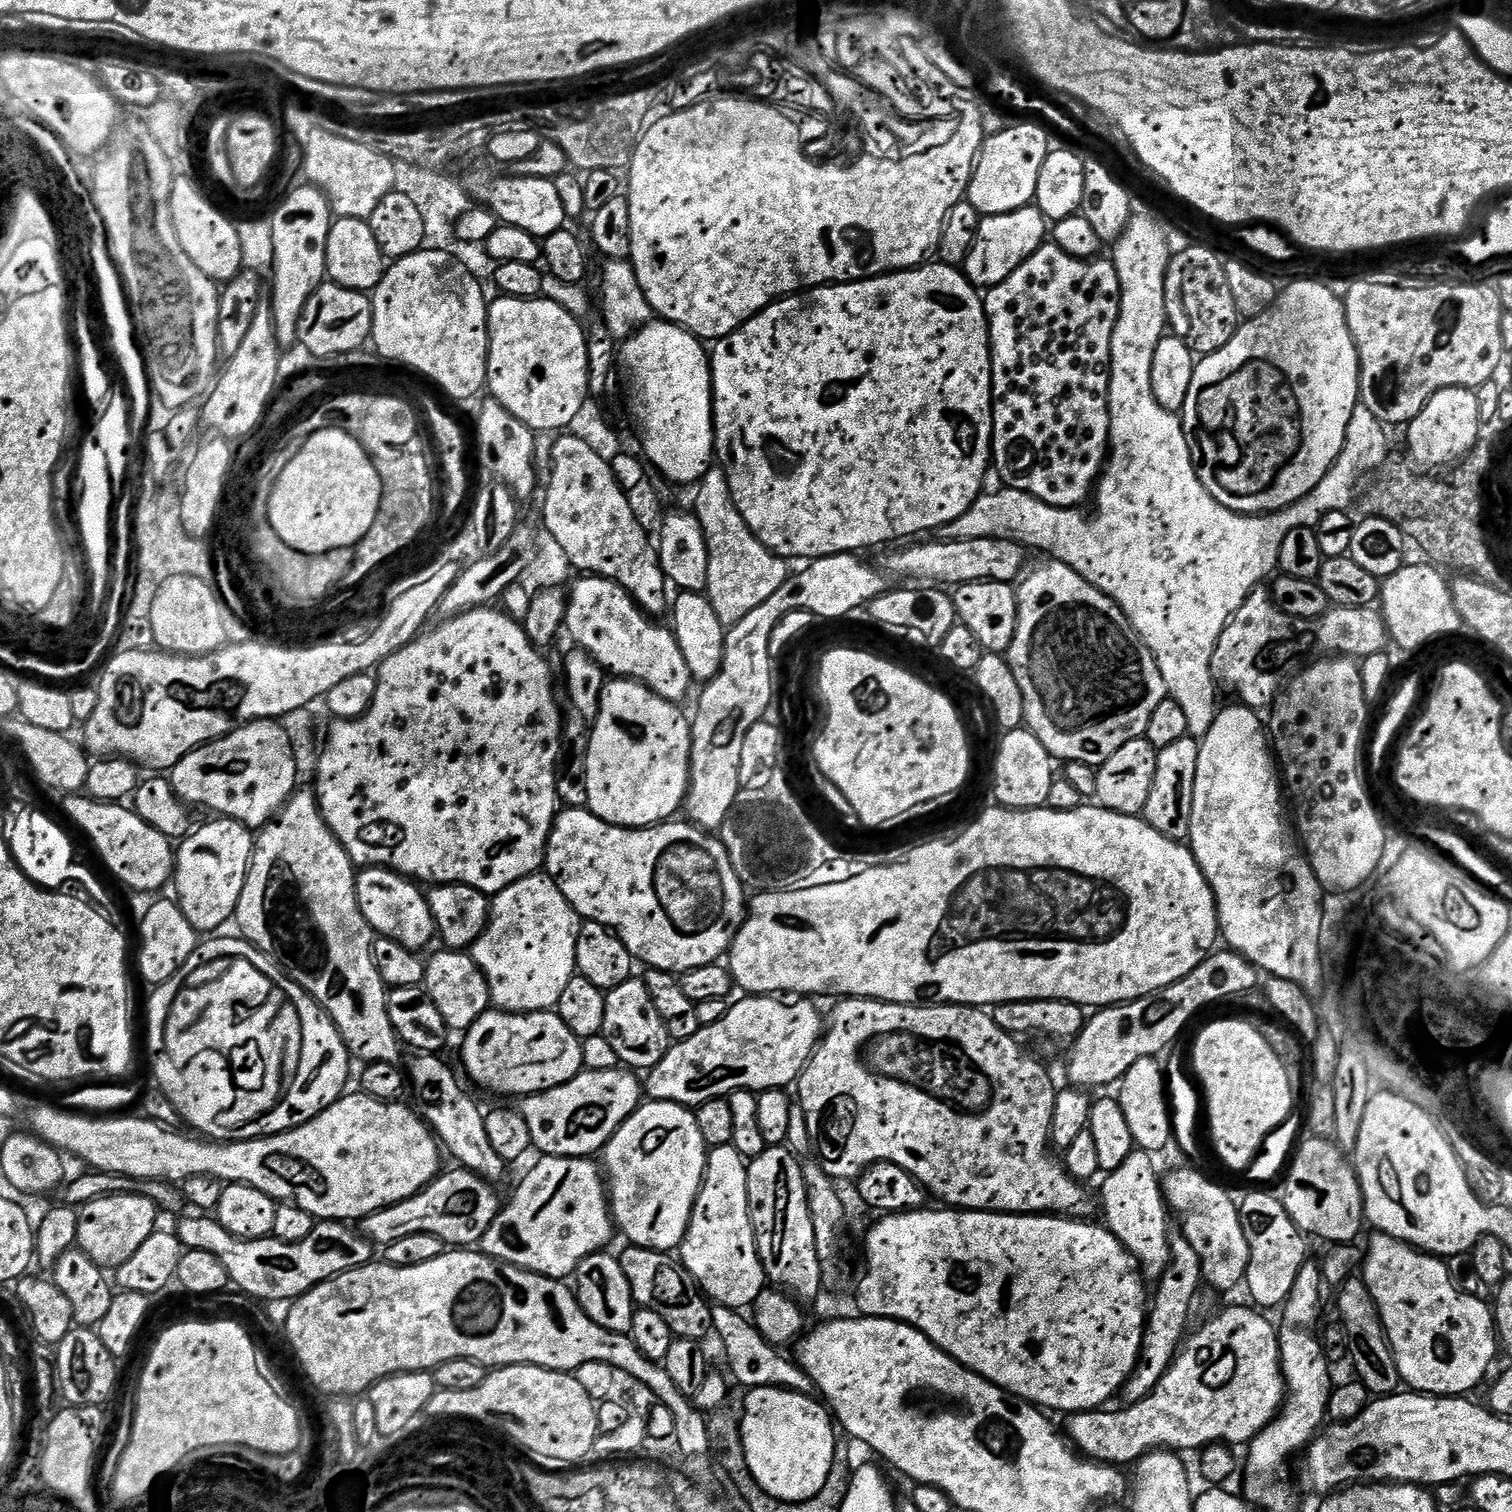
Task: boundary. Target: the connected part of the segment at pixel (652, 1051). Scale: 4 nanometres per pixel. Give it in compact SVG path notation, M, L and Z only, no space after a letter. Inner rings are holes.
M633 978L622 982L622 986L607 989L604 1001L606 1018L602 1035L608 1039L610 1046L614 1046L621 1065L632 1070L647 1070L662 1062L670 1047L668 1031L654 1006L654 1001L650 998L650 990L646 990L643 979Z

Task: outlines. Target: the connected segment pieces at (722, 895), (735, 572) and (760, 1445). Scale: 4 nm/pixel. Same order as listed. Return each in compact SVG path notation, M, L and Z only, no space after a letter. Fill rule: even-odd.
M587 807L564 808L557 811L556 821L552 824L552 833L548 839L546 872L558 886L558 890L562 890L566 902L570 902L570 906L574 906L574 910L580 915L581 921L593 920L602 926L606 926L624 943L626 950L630 950L633 958L639 963L641 960L644 966L683 974L698 966L717 963L731 948L732 939L736 937L738 930L744 925L746 915L746 896L744 900L744 893L746 893L746 887L738 874L735 873L734 866L731 865L731 858L720 838L713 835L711 831L696 827L691 822L676 823L654 824L651 828L619 828L613 824L607 824L605 820L588 811Z
M713 466L695 485L696 508L694 515L704 531L705 542L708 544L709 578L706 595L714 606L714 614L726 626L737 624L754 606L762 606L782 582L790 575L789 561L777 556L764 545L764 541L752 533L746 526L738 506L734 506L734 498L730 494L728 479L724 469Z
M753 1388L744 1398L740 1433L750 1474L766 1494L791 1504L814 1498L826 1486L834 1462L838 1432L833 1417L819 1399L812 1399L791 1388Z

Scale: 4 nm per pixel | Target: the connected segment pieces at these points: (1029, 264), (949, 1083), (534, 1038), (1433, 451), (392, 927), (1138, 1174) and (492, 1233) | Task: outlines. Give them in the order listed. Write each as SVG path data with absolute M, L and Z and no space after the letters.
M1045 242L1038 251L1030 254L1006 282L987 289L983 293L984 312L988 315L988 338L992 346L992 464L994 472L1000 475L1001 485L1029 492L1034 498L1059 508L1080 508L1089 503L1104 471L1110 455L1108 431L1110 430L1110 410L1108 409L1108 391L1110 390L1110 369L1112 366L1112 335L1120 313L1120 283L1118 270L1111 259L1093 258L1083 260L1066 254L1053 242Z
M844 998L832 1012L832 1021L826 1024L826 1031L808 1059L800 1074L798 1102L806 1114L806 1126L814 1145L815 1155L823 1165L826 1175L836 1182L855 1181L865 1168L879 1160L894 1162L902 1166L923 1186L925 1192L936 1196L937 1201L966 1212L1018 1212L1021 1214L1055 1214L1069 1218L1084 1218L1088 1213L1088 1192L1059 1159L1051 1156L1052 1115L1056 1105L1057 1085L1052 1085L1052 1076L1031 1056L1020 1049L1013 1033L1002 1030L994 1022L991 1011L970 1004L888 1004L884 1000L861 1000Z
M489 1010L463 1033L464 1040L464 1068L476 1079L480 1088L488 1092L501 1092L504 1096L516 1096L523 1098L533 1096L539 1092L549 1092L554 1086L562 1086L570 1082L585 1071L582 1062L581 1037L576 1036L562 1022L559 1012L549 1010L547 1012L501 1012Z
M1471 388L1438 390L1434 398L1406 426L1408 452L1424 468L1444 468L1463 461L1464 457L1481 439L1482 423L1478 414L1478 398Z
M361 867L356 873L356 901L373 933L413 950L424 950L437 935L427 895L419 890L409 877L401 876L392 868Z
M1134 1150L1130 1154L1130 1158L1126 1158L1126 1162L1122 1162L1122 1166L1114 1174L1114 1180L1116 1180L1116 1209L1112 1212L1113 1218L1116 1219L1114 1231L1117 1238L1123 1242L1125 1250L1136 1259L1143 1279L1148 1282L1159 1281L1160 1275L1166 1270L1170 1255L1170 1235L1168 1236L1170 1209L1162 1191L1161 1173L1156 1173L1156 1164L1152 1160L1155 1160L1153 1153Z
M545 1156L525 1174L512 1197L507 1197L500 1212L490 1222L490 1230L482 1234L478 1245L485 1256L516 1264L528 1272L564 1280L575 1273L577 1266L596 1252L605 1251L614 1236L614 1221L602 1168L595 1159L583 1156Z

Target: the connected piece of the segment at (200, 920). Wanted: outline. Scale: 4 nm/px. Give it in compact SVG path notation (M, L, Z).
M215 817L198 830L193 829L179 843L172 884L176 886L176 900L197 933L212 934L235 917L238 900L248 877L255 835L238 820Z

